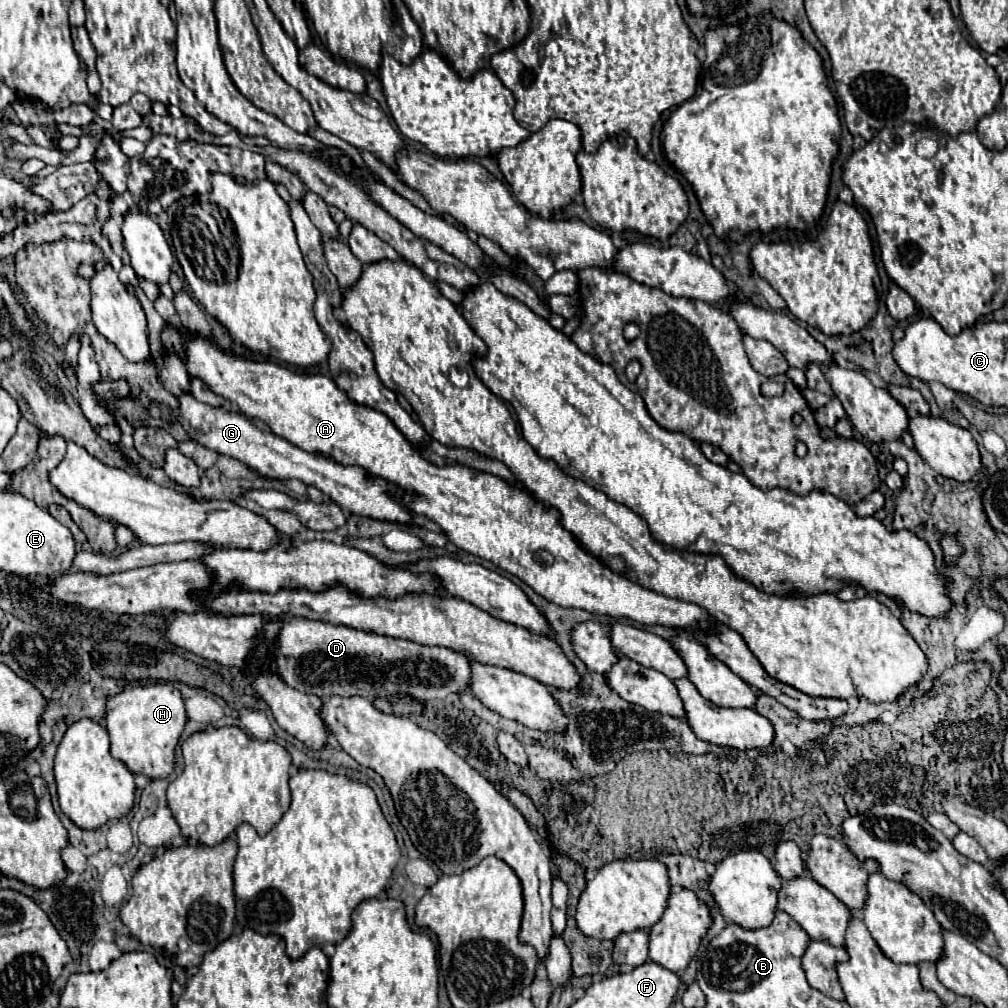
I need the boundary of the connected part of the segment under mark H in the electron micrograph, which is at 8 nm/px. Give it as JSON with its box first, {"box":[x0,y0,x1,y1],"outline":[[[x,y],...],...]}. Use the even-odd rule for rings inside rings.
{"box":[105,683,187,779],"outline":[[[151,683],[121,691],[109,697],[105,721],[111,737],[111,755],[121,759],[129,771],[151,779],[165,779],[173,773],[175,747],[187,723],[185,703],[177,687],[171,683]]]}

